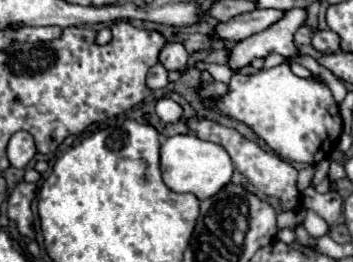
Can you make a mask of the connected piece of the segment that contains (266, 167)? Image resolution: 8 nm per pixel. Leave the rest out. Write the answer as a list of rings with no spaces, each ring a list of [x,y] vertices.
[[[196,118],[196,120],[190,120],[188,124],[190,124],[190,128],[196,132],[196,136],[200,136],[202,140],[220,144],[220,146],[230,154],[230,158],[232,158],[234,166],[238,168],[238,172],[240,172],[242,176],[246,176],[260,192],[264,192],[266,196],[276,196],[276,198],[280,198],[282,204],[284,204],[288,210],[300,206],[300,194],[298,194],[298,190],[296,190],[296,176],[298,176],[298,172],[296,172],[296,168],[294,168],[292,164],[288,164],[286,160],[278,158],[276,154],[264,152],[264,150],[262,150],[258,144],[254,144],[254,142],[242,140],[242,136],[240,136],[236,130],[232,130],[232,128],[224,128],[224,126],[216,124],[216,122],[204,122],[204,120],[198,120],[198,118]]]

